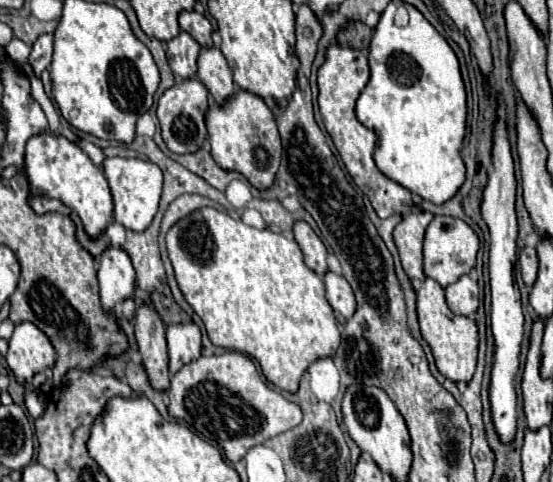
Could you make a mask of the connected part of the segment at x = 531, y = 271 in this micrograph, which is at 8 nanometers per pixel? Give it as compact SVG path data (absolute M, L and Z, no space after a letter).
M525 247L519 255L521 277L527 285L533 285L537 279L537 251L533 247Z

